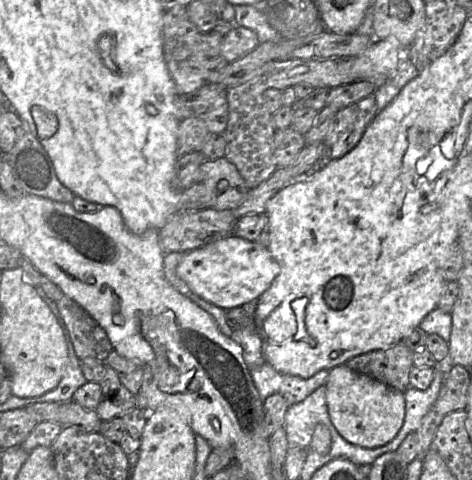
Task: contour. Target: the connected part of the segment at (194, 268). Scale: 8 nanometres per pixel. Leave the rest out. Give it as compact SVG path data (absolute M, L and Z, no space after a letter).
M228 235L185 252L176 271L199 297L228 310L257 300L277 277L280 267L267 247L256 241Z

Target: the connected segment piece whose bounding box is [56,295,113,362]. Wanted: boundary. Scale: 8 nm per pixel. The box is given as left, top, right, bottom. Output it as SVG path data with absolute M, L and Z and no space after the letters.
M66 295L56 305L68 328L79 360L90 357L105 362L113 347L103 328Z

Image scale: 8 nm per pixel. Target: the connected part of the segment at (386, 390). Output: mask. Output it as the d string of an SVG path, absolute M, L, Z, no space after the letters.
M346 364L329 370L325 388L331 422L347 442L363 448L378 448L389 443L401 429L405 417L404 392L357 373Z

